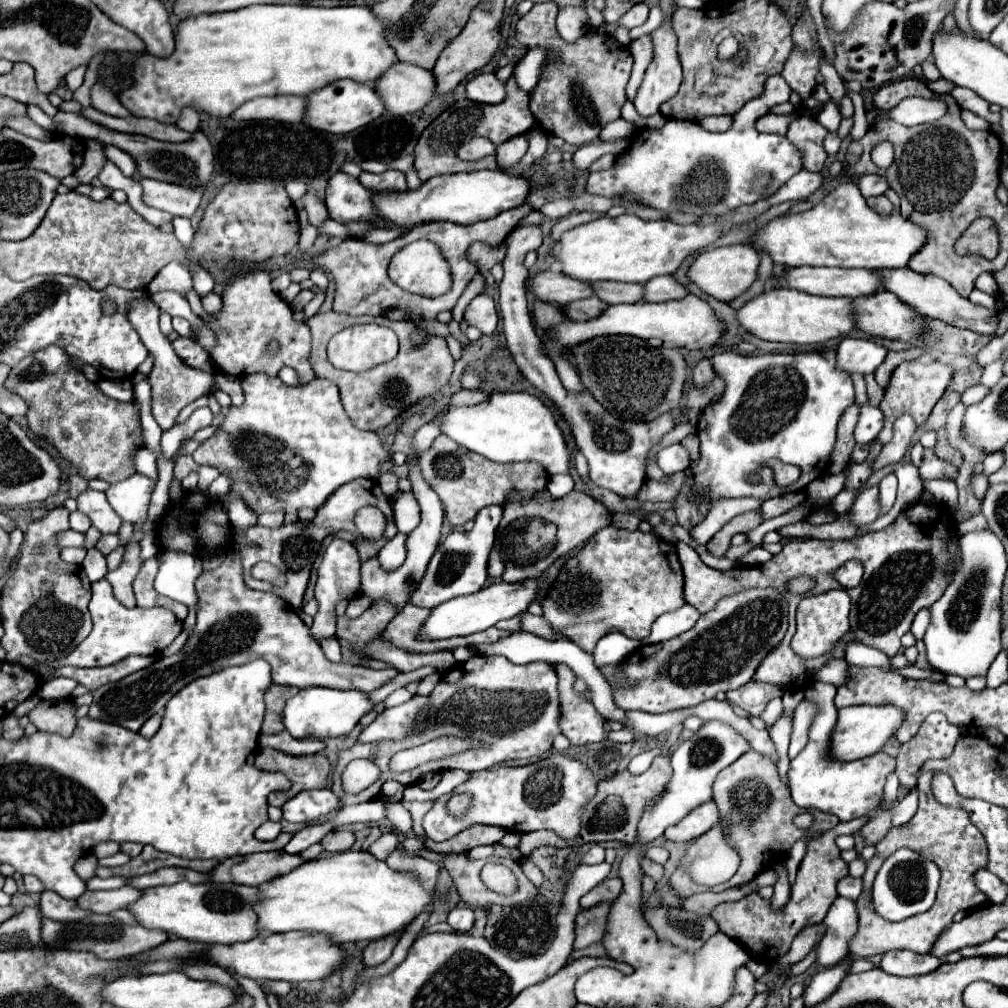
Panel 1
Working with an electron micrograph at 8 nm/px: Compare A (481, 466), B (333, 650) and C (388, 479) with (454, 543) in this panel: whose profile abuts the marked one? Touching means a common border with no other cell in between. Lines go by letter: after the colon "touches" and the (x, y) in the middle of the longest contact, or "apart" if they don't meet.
A: touches (486, 506)
B: apart
C: apart

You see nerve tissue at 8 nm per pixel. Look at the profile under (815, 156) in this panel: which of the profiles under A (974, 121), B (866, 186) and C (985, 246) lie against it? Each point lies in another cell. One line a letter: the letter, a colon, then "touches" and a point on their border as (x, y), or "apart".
A: apart
B: apart
C: apart

